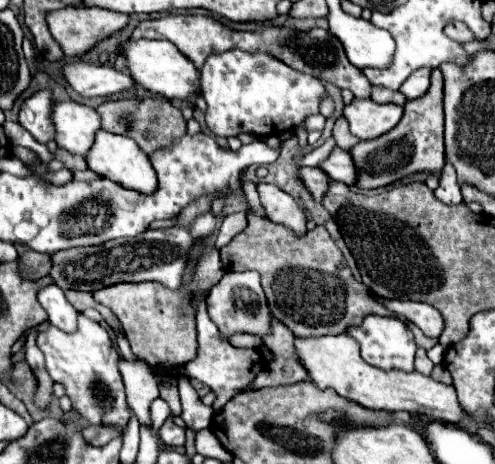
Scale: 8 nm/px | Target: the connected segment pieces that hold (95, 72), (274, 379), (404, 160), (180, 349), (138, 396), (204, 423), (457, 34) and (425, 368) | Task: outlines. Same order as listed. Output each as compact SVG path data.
M76 62L64 66L64 78L68 84L82 96L112 96L118 92L136 90L136 82L132 76L116 72L112 66L102 64L88 64L88 62Z
M274 320L272 332L264 336L264 344L272 350L274 360L268 364L266 370L262 370L250 384L250 388L264 388L264 386L280 386L280 384L296 384L308 378L308 372L304 372L304 364L296 360L294 350L294 334Z
M436 68L430 76L430 88L424 96L404 104L404 116L398 126L374 140L358 142L350 152L358 166L360 188L380 188L394 184L416 172L440 172L444 166L444 78Z
M206 248L204 258L200 258L194 282L190 286L182 286L180 290L168 290L158 282L142 282L142 284L116 284L102 290L96 290L92 296L96 302L108 306L126 330L126 338L132 346L132 352L152 364L158 374L170 374L172 366L186 364L194 360L198 344L196 344L196 324L194 324L194 308L190 306L190 296L198 290L210 290L224 274L220 254L216 248Z
M120 360L120 372L126 386L128 404L136 412L140 424L148 424L148 408L154 398L158 398L158 384L150 368L134 362Z
M186 376L178 378L178 390L180 390L180 402L182 402L182 414L180 418L186 422L188 428L192 430L202 430L208 428L214 416L214 410L206 404L202 404L200 396L192 388Z
M454 22L454 24L448 24L444 28L444 34L460 44L466 44L466 42L474 42L476 36L472 36L472 30L466 26L466 24L460 24L460 22Z
M418 348L414 366L416 366L416 372L420 372L420 374L424 374L424 376L430 376L430 372L432 372L434 364L432 364L432 362L430 362L430 358L426 356L426 350L424 350L424 348Z

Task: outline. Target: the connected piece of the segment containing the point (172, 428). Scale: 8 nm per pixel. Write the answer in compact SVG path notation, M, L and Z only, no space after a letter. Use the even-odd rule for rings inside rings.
M170 414L160 428L160 438L166 446L184 446L184 428L174 424L174 416Z

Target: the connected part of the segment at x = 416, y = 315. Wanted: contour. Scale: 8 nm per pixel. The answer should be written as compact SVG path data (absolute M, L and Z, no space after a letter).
M378 298L380 304L384 304L388 310L394 310L394 314L404 316L406 320L414 322L426 336L440 336L442 332L442 316L440 312L424 302L412 302L412 300L386 300Z

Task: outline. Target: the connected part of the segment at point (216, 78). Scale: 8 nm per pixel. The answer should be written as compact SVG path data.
M242 50L212 54L200 76L200 92L208 102L206 124L214 134L226 138L242 132L256 138L290 132L308 116L318 114L318 106L326 96L326 88L318 78L300 74L270 54L248 54Z

